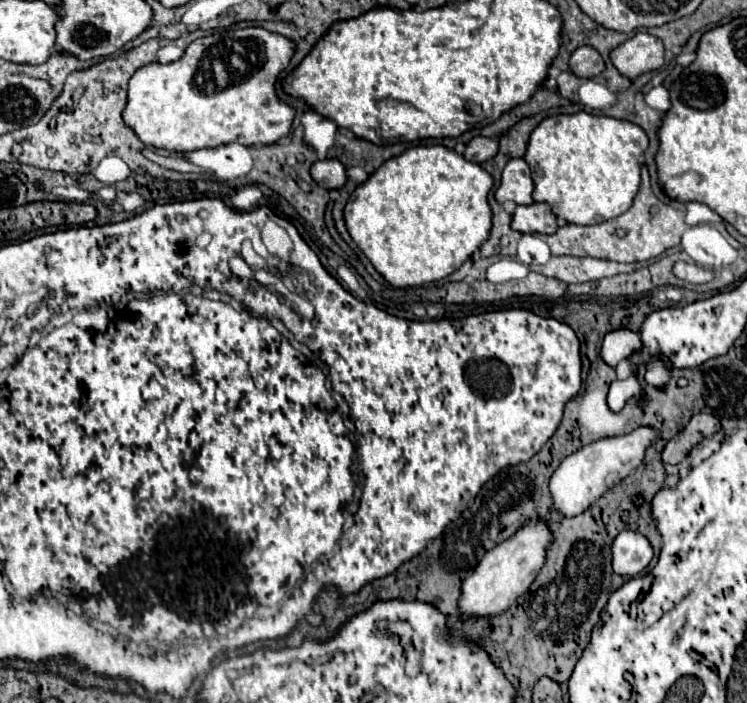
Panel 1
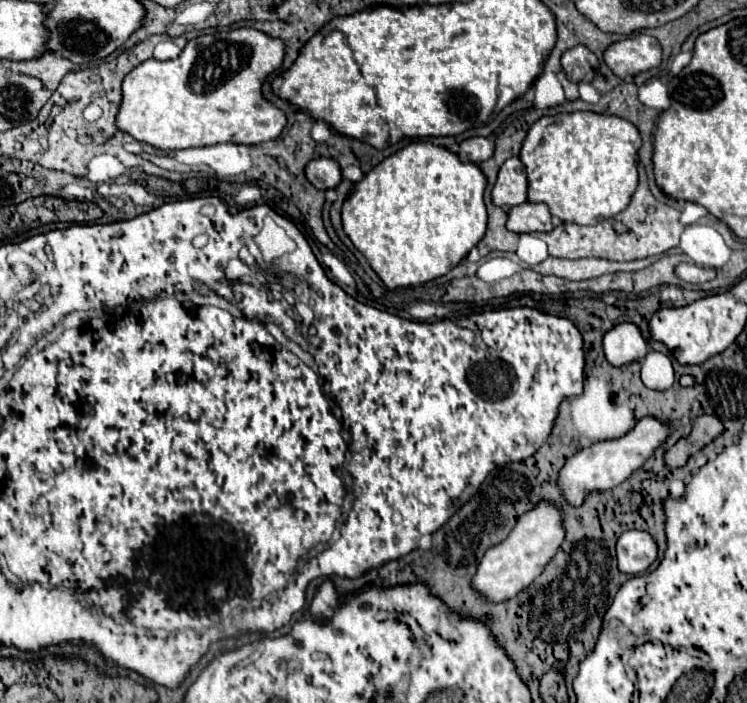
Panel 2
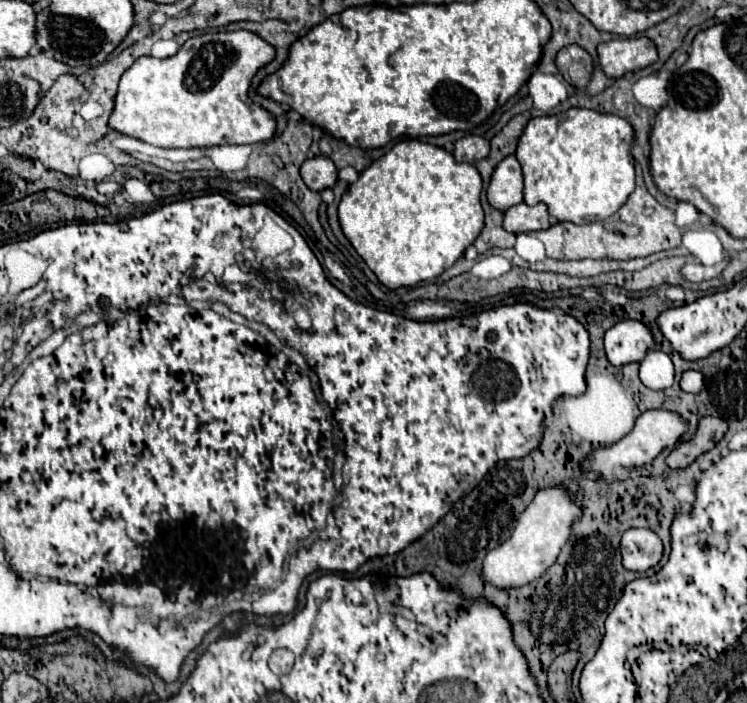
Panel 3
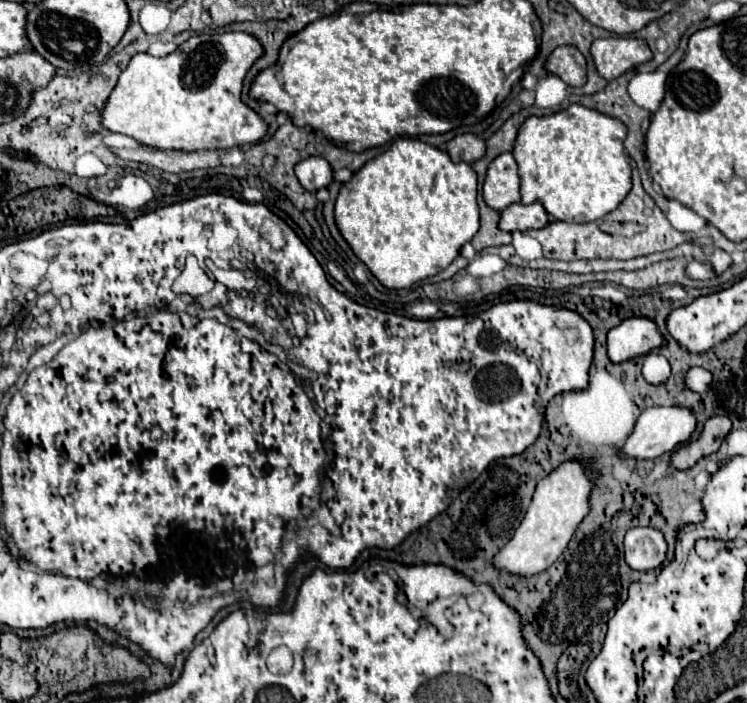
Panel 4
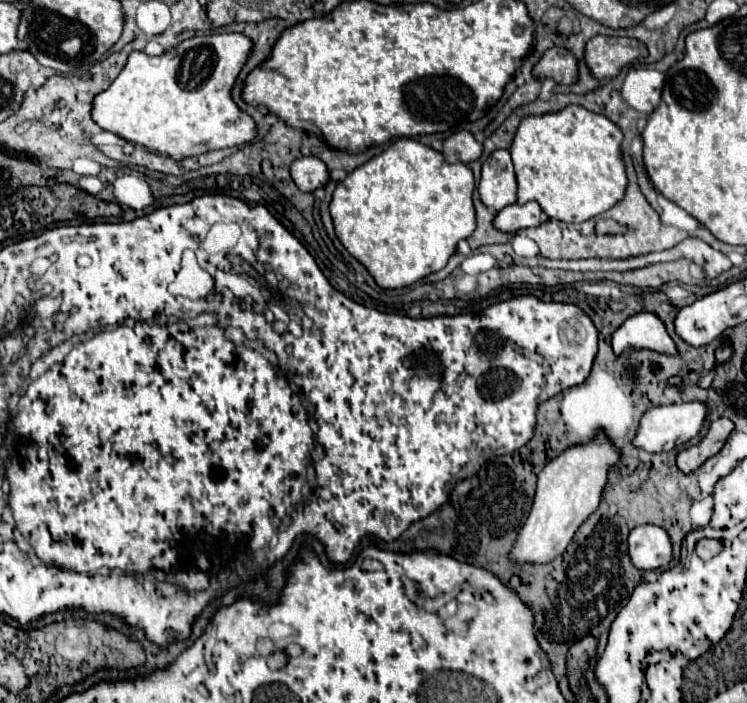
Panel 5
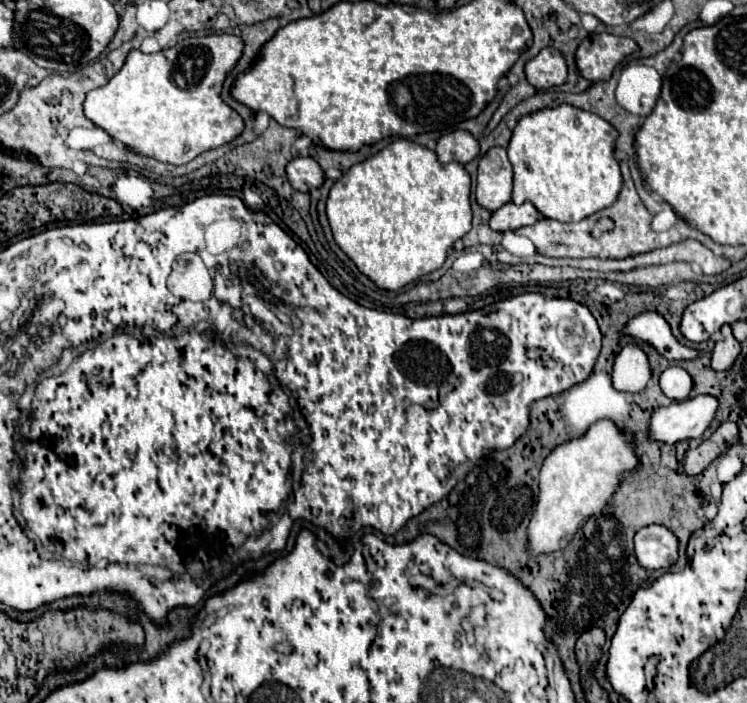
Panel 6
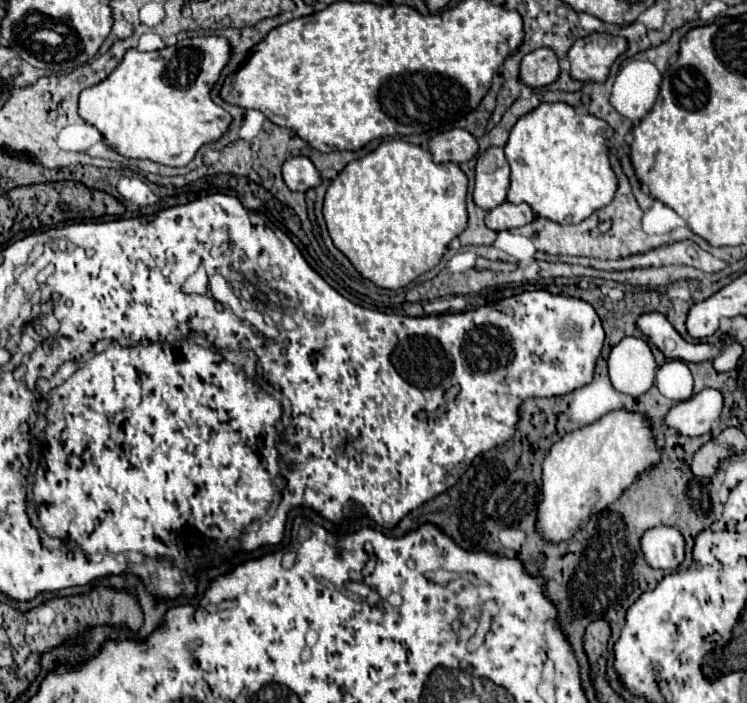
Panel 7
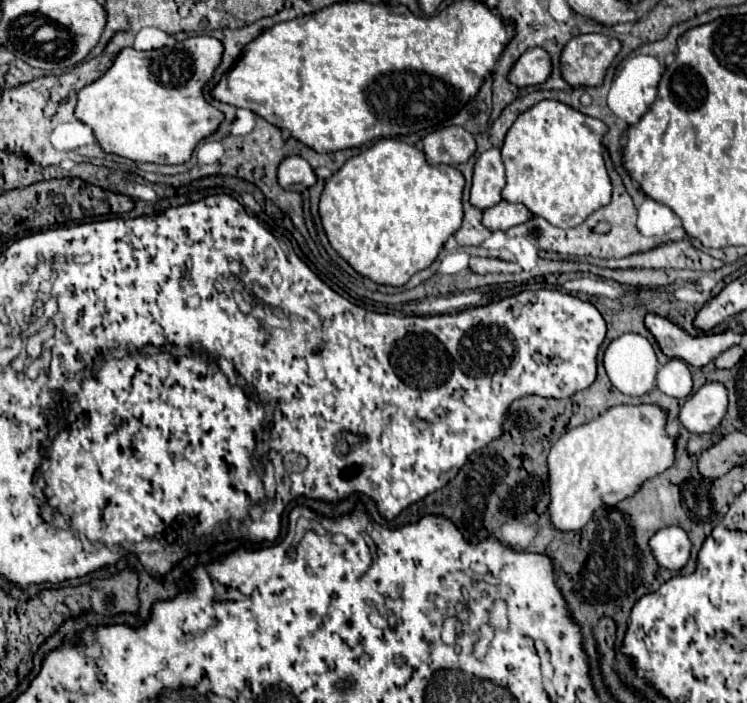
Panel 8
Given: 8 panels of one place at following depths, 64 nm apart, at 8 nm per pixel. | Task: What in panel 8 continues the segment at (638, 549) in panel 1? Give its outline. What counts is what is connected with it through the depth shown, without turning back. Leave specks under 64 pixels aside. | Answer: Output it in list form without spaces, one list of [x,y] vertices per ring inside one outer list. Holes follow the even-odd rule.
[[[668,526],[658,530],[652,536],[650,546],[658,564],[666,566],[668,570],[680,570],[690,560],[692,542],[688,538],[688,532],[680,526]]]

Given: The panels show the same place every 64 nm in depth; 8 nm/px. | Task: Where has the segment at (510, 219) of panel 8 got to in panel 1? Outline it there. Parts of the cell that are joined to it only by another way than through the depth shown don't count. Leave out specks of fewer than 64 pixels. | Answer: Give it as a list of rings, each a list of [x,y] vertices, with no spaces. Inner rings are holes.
[[[528,204],[518,206],[512,214],[512,230],[518,232],[540,232],[540,234],[554,234],[558,228],[554,214],[550,212],[548,204]]]

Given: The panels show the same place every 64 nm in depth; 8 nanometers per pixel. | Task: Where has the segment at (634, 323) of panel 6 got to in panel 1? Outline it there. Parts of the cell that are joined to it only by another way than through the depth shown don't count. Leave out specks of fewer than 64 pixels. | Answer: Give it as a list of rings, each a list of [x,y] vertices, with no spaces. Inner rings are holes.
[[[618,328],[612,330],[604,336],[604,344],[602,344],[602,358],[608,366],[616,368],[616,364],[628,356],[632,356],[634,352],[642,350],[642,340],[638,332],[632,332],[628,328]]]

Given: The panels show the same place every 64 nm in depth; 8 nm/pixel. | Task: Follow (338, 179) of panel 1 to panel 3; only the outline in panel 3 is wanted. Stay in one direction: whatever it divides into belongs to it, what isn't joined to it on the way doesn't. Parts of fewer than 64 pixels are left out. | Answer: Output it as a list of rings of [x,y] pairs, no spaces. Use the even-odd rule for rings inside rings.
[[[314,156],[300,166],[300,176],[304,184],[308,184],[308,188],[324,190],[334,186],[334,182],[338,180],[338,170],[330,158]]]

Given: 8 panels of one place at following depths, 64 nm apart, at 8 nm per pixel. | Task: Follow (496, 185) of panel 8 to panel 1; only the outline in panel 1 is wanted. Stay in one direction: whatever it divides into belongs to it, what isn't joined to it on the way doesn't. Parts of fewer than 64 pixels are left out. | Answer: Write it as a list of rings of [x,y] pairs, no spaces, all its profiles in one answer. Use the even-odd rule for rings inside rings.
[[[512,158],[502,170],[502,180],[494,192],[496,200],[512,200],[516,204],[532,204],[532,178],[524,158]]]

